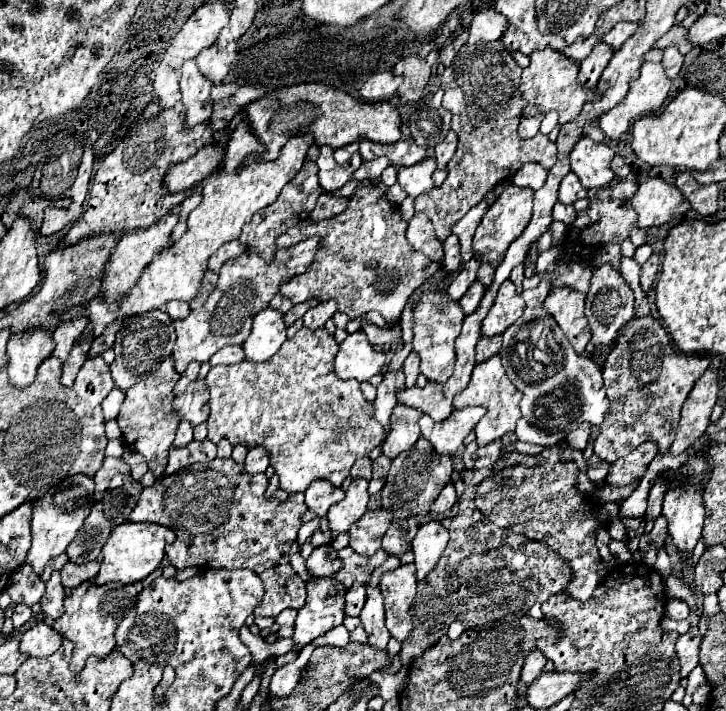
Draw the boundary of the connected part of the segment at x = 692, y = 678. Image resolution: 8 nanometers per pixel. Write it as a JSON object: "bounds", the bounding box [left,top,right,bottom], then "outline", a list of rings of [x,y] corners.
{"bounds":[685,665,705,695],"outline":[[[701,665],[695,667],[695,671],[693,671],[687,679],[689,679],[689,685],[687,685],[685,691],[687,691],[689,695],[693,695],[693,691],[695,691],[703,681],[705,681],[705,671],[703,671],[703,667],[701,667]]]}

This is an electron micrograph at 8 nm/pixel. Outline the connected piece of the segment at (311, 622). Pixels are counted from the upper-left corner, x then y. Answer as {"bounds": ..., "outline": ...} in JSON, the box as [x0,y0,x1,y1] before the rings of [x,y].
{"bounds":[295,579,345,651],"outline":[[[313,579],[307,583],[307,601],[295,621],[295,651],[341,625],[345,611],[345,587],[337,579]]]}

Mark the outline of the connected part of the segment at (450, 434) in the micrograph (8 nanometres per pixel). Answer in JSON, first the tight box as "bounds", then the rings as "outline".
{"bounds":[419,407,485,455],"outline":[[[465,407],[459,411],[453,411],[445,421],[433,421],[429,415],[423,415],[419,419],[421,435],[431,441],[435,451],[439,455],[453,455],[461,445],[463,439],[475,429],[479,419],[485,415],[483,407]]]}

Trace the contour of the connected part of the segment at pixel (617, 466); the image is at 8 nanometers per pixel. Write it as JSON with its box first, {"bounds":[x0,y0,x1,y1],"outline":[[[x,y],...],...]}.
{"bounds":[605,441,657,487],"outline":[[[647,441],[647,443],[639,445],[627,457],[623,457],[617,463],[611,465],[609,475],[605,479],[605,485],[625,487],[625,485],[631,485],[631,483],[639,483],[655,455],[657,455],[657,445],[655,443]]]}

